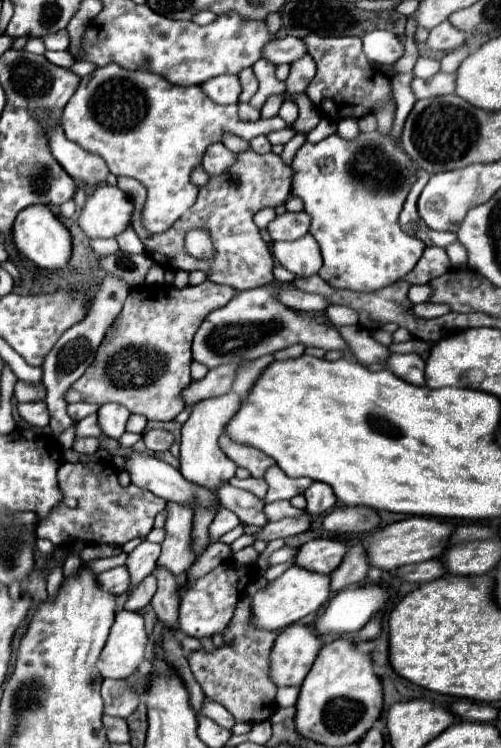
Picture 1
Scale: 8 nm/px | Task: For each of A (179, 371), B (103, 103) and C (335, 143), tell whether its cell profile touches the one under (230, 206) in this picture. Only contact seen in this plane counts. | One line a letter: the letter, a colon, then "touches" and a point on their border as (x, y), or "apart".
A: touches (222, 284)
B: touches (197, 196)
C: touches (292, 177)

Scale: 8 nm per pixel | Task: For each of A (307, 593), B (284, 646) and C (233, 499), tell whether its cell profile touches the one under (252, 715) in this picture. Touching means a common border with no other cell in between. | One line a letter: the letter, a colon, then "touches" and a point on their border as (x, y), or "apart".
A: touches (249, 615)
B: touches (268, 663)
C: apart

